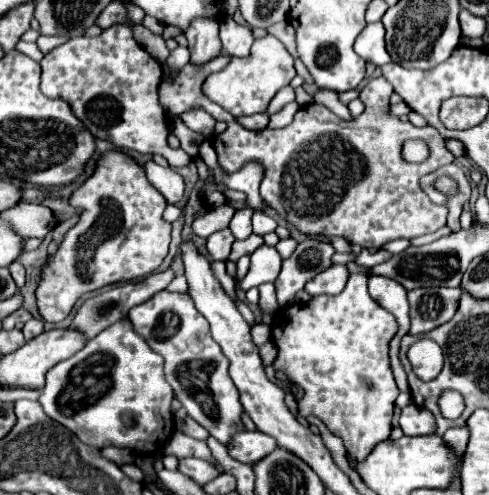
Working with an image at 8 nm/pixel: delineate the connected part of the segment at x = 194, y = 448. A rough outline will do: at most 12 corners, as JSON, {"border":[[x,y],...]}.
{"border":[[174,432],[164,444],[164,454],[176,458],[196,456],[216,466],[220,474],[224,468],[210,454],[206,442]]}

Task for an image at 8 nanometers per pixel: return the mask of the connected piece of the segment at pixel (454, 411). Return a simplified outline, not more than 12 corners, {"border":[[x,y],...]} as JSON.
{"border":[[444,392],[438,404],[446,418],[458,418],[464,410],[462,396]]}

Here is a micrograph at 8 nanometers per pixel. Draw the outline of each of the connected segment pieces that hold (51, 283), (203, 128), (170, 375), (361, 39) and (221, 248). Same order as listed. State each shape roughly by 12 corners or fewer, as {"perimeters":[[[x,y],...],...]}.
{"perimeters":[[[106,152],[70,196],[80,220],[36,288],[44,320],[152,274],[166,198]],[[194,108],[180,114],[188,128],[212,134],[216,120],[206,110]],[[188,292],[128,312],[174,396],[224,446],[244,430],[228,358]],[[382,22],[368,24],[354,50],[366,62],[384,66],[384,46]],[[228,228],[208,238],[212,260],[228,260],[234,240]]]}

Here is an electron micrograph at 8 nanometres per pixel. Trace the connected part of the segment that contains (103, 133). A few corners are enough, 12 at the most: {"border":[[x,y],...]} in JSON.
{"border":[[128,24],[44,54],[40,88],[96,138],[172,168],[162,66]]}

